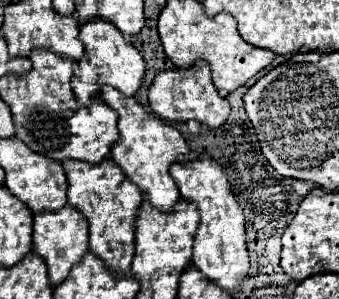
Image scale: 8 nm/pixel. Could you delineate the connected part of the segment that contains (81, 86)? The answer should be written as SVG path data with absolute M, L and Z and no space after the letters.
M92 18L84 22L80 26L78 38L86 48L84 56L78 60L78 70L72 76L72 90L78 102L88 104L92 98L100 96L100 88L106 84L118 88L126 96L134 96L144 78L144 60L142 54L132 46L132 42L128 42L122 32L104 18Z

